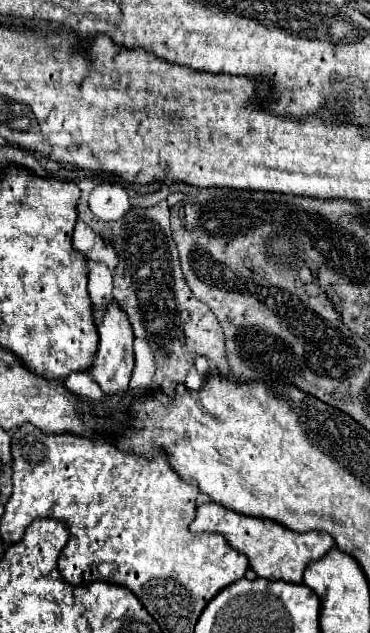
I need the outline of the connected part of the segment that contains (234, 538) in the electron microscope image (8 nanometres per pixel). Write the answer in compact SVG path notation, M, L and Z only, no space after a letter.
M199 504L197 506L197 516L191 522L189 530L193 534L199 532L219 532L223 536L227 536L227 542L241 554L245 554L249 558L249 566L257 572L257 576L267 578L267 580L285 580L285 582L301 582L303 580L303 570L309 562L319 560L321 556L325 556L335 540L325 534L325 532L293 532L273 520L265 520L265 518L255 518L255 516L243 516L243 514L235 514L233 510L223 508L221 504Z

